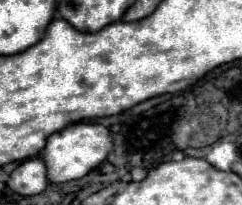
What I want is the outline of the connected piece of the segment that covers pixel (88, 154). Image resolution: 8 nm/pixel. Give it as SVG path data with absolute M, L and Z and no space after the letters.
M96 122L70 124L46 140L42 160L46 162L46 168L48 168L48 180L50 182L78 180L86 176L90 170L94 170L98 164L102 164L110 154L110 150L112 150L112 136L106 126Z

